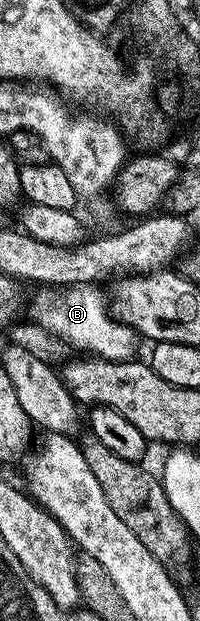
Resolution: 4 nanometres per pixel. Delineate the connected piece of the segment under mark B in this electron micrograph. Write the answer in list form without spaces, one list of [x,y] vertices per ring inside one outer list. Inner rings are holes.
[[[95,284],[40,289],[40,294],[31,302],[30,321],[94,357],[106,358],[109,362],[130,362],[136,357],[140,335],[134,327],[126,326],[113,316],[108,299],[107,302],[103,299],[99,289]]]

